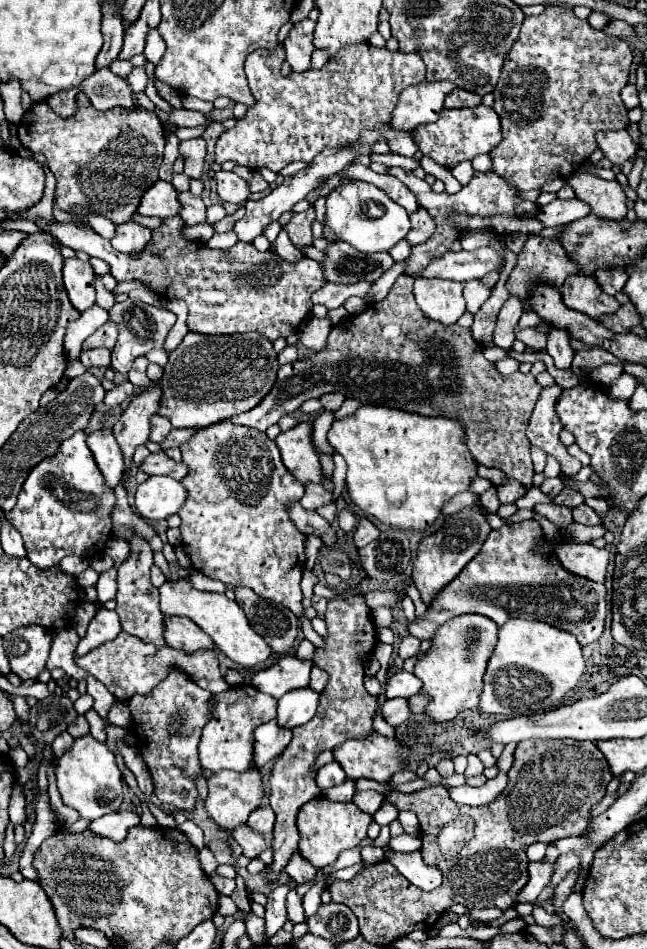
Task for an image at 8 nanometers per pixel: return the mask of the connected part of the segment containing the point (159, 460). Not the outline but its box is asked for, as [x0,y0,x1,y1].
[138,453,188,479]

